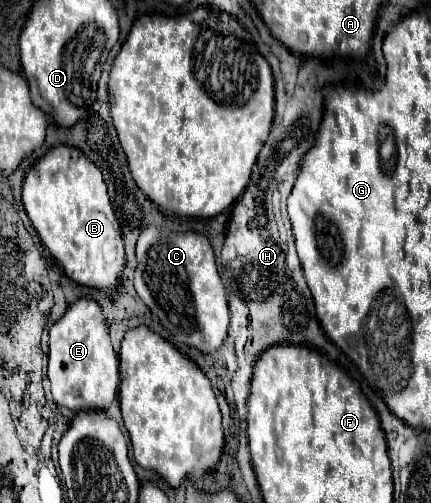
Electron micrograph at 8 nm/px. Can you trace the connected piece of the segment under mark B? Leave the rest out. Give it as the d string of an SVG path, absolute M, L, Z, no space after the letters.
M68 145L50 149L26 175L22 201L42 241L68 279L112 297L122 283L126 253L120 223L98 167Z

